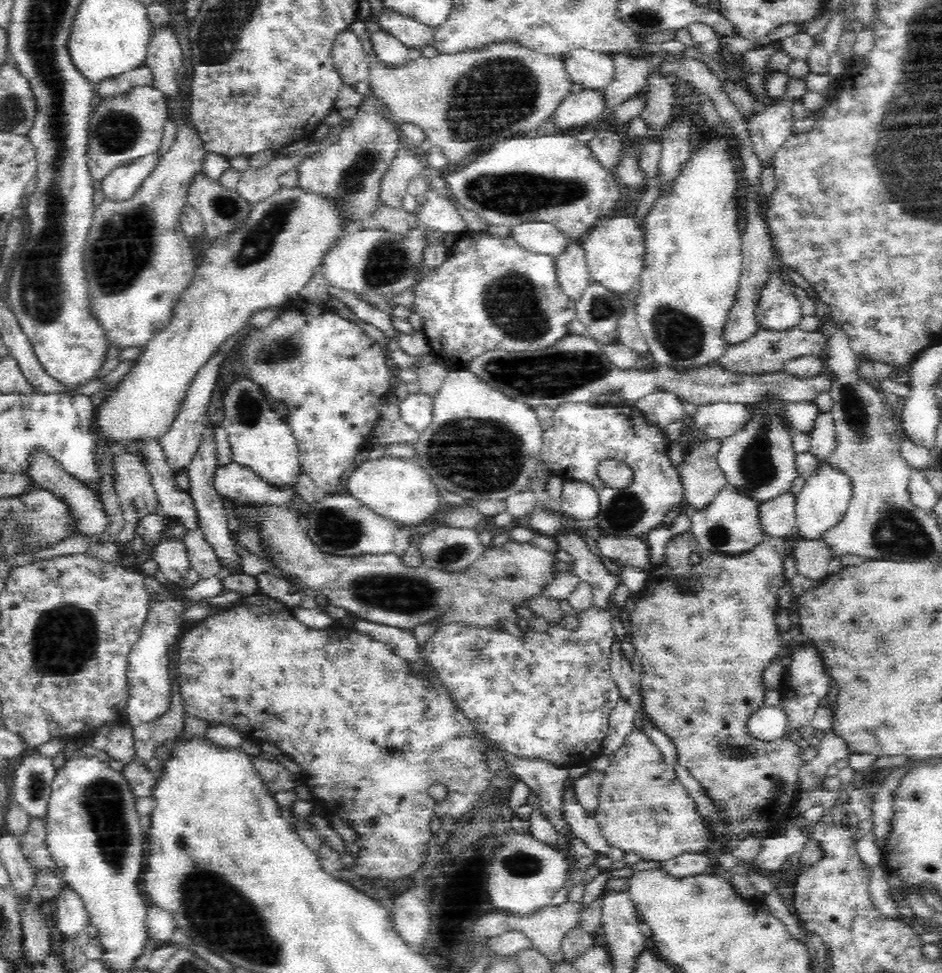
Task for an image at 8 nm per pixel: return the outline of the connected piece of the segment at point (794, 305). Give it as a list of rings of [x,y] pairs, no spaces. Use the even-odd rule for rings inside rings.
[[[768,272],[760,298],[756,302],[756,323],[760,330],[788,330],[800,322],[800,302],[792,292],[792,286],[775,272]]]

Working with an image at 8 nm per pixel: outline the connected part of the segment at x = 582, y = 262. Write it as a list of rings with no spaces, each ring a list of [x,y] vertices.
[[[570,239],[564,252],[555,256],[555,265],[558,282],[566,296],[574,301],[580,300],[582,292],[592,281],[580,240]]]

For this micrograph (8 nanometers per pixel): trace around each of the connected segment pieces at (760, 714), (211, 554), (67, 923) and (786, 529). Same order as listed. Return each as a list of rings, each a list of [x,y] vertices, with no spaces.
[[[763,706],[748,718],[748,732],[764,742],[780,741],[786,735],[788,721],[781,706]]]
[[[194,528],[188,531],[183,538],[184,546],[192,566],[192,569],[199,574],[202,579],[216,577],[221,563],[212,548],[212,545],[205,539],[201,528]]]
[[[65,885],[55,898],[58,907],[57,928],[67,940],[75,941],[77,935],[88,931],[88,914],[81,897],[70,886]]]
[[[790,492],[759,505],[758,521],[766,537],[789,538],[796,531],[795,495]]]

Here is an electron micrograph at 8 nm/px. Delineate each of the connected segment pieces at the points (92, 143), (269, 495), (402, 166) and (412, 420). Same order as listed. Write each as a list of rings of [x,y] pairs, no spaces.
[[[136,86],[116,96],[102,96],[99,104],[95,105],[88,120],[88,166],[94,181],[104,180],[104,176],[122,164],[128,164],[140,156],[152,154],[161,146],[164,132],[164,124],[168,118],[166,107],[166,96],[161,91],[152,86]]]
[[[232,462],[229,466],[218,467],[214,475],[214,487],[216,491],[223,497],[230,501],[243,504],[253,504],[255,506],[267,505],[271,506],[288,506],[292,498],[296,498],[296,486],[283,485],[276,487],[276,485],[268,483],[262,479],[259,474],[256,474],[250,467],[240,465]]]
[[[399,146],[390,168],[386,170],[380,182],[378,207],[380,205],[392,209],[402,207],[408,185],[414,176],[424,178],[437,192],[449,194],[442,171],[429,166],[427,158],[423,154],[420,156],[412,146]]]
[[[409,392],[406,398],[398,404],[398,413],[400,420],[414,428],[416,432],[422,433],[428,429],[431,424],[432,414],[432,397],[420,392]]]

